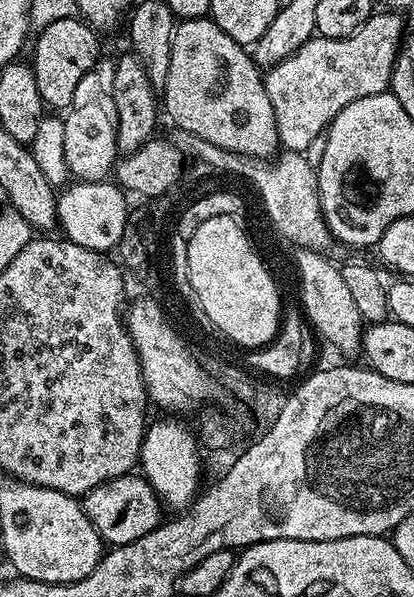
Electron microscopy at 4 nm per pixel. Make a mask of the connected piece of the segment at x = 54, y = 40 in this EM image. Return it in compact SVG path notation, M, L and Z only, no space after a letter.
M76 17L61 18L38 31L35 40L35 60L33 67L37 78L37 90L41 90L41 98L48 109L70 109L73 90L77 90L77 82L85 78L85 74L101 59L99 52L100 33L92 28L86 20Z

